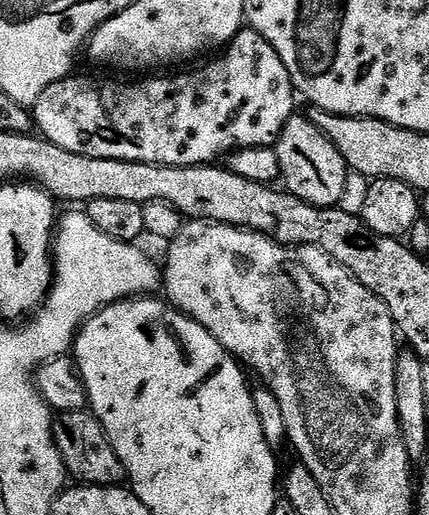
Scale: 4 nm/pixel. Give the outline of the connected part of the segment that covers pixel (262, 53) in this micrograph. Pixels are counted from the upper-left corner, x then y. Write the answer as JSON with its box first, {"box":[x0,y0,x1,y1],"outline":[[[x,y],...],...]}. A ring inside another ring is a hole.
{"box":[34,27,298,165],"outline":[[[251,27],[241,29],[216,56],[220,55],[201,69],[192,69],[177,77],[152,75],[149,81],[133,80],[136,81],[133,85],[99,81],[96,77],[66,76],[50,83],[50,87],[38,95],[34,102],[35,128],[44,140],[66,151],[74,151],[74,155],[151,165],[210,165],[227,158],[237,149],[275,146],[298,102],[286,63],[278,59],[278,51],[274,51],[274,47],[270,47],[270,43]]]}

